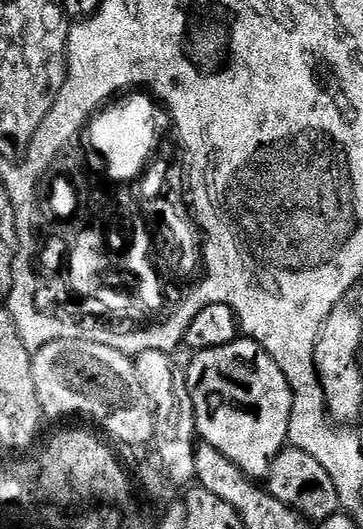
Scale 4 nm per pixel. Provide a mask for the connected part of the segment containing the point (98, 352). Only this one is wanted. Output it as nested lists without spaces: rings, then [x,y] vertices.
[[[66,338],[50,342],[32,357],[34,386],[38,390],[41,409],[52,418],[66,414],[84,414],[94,418],[108,433],[130,446],[140,446],[153,441],[156,415],[152,400],[146,394],[136,373],[136,362],[131,355],[99,342]]]

